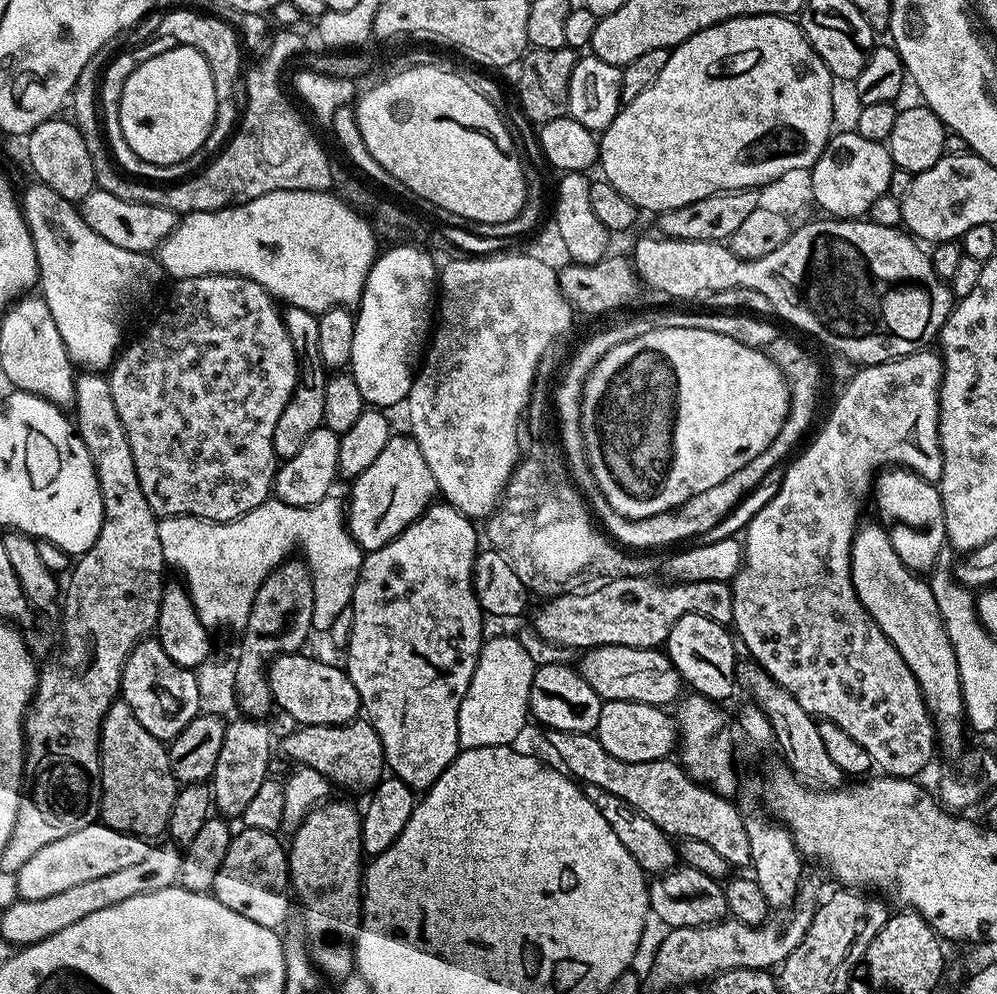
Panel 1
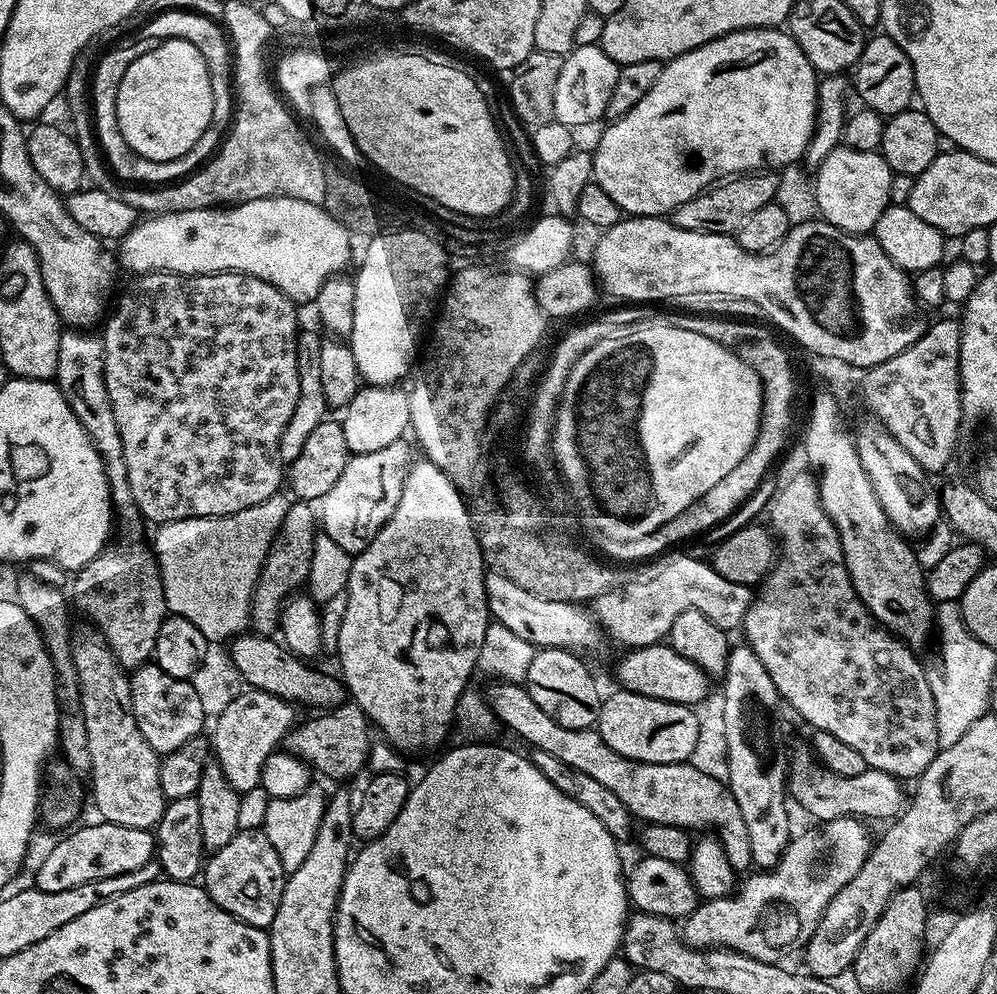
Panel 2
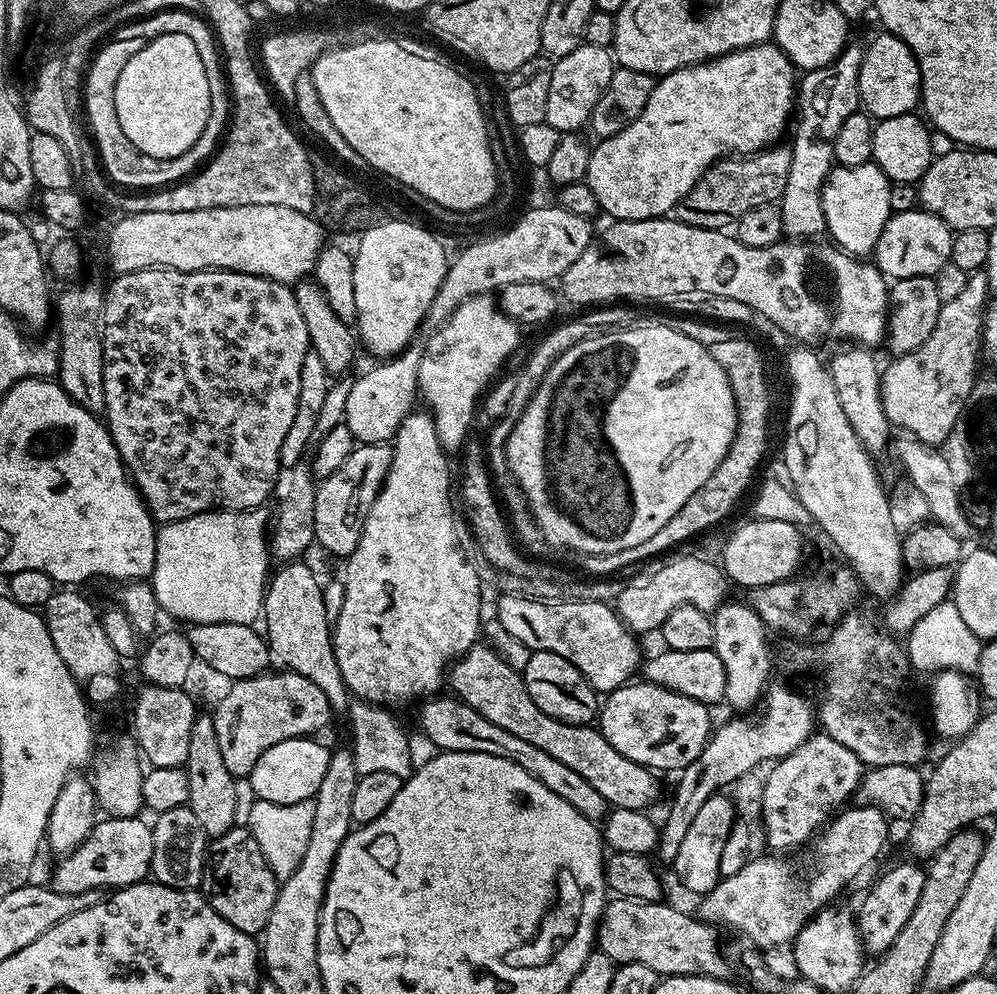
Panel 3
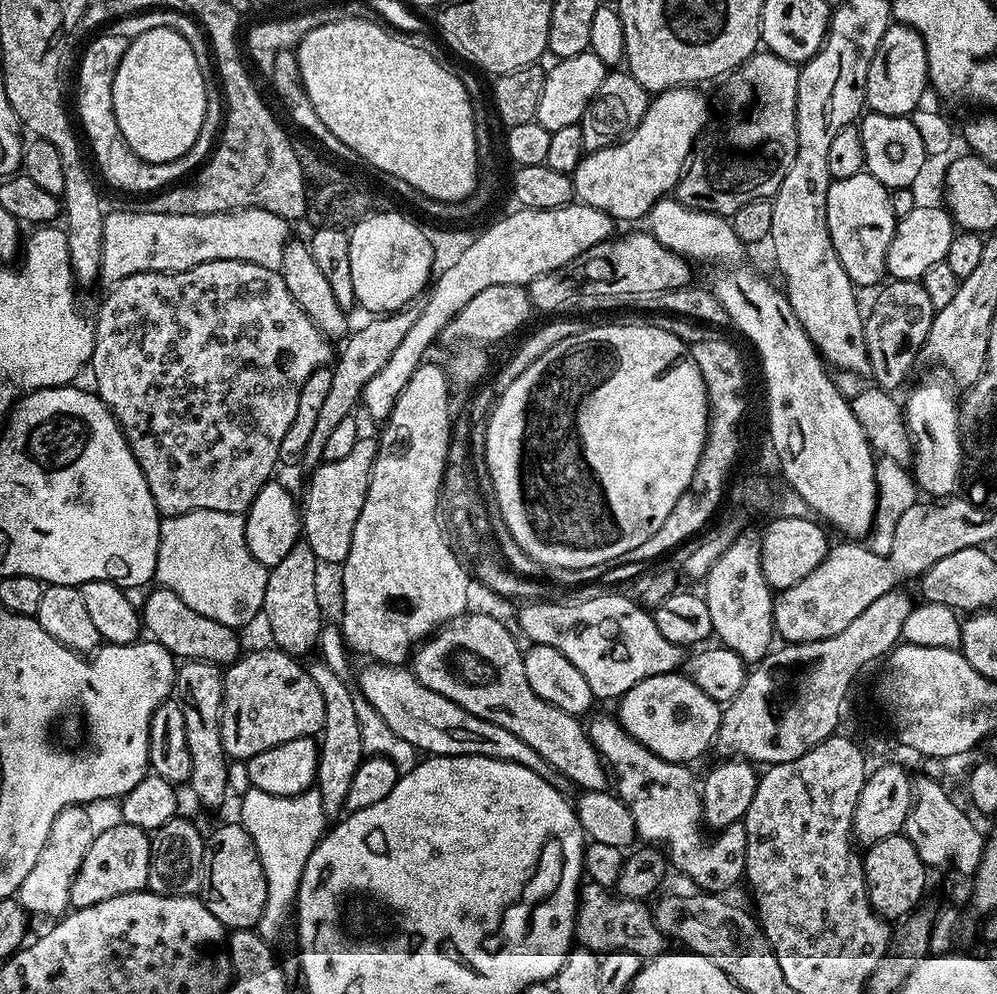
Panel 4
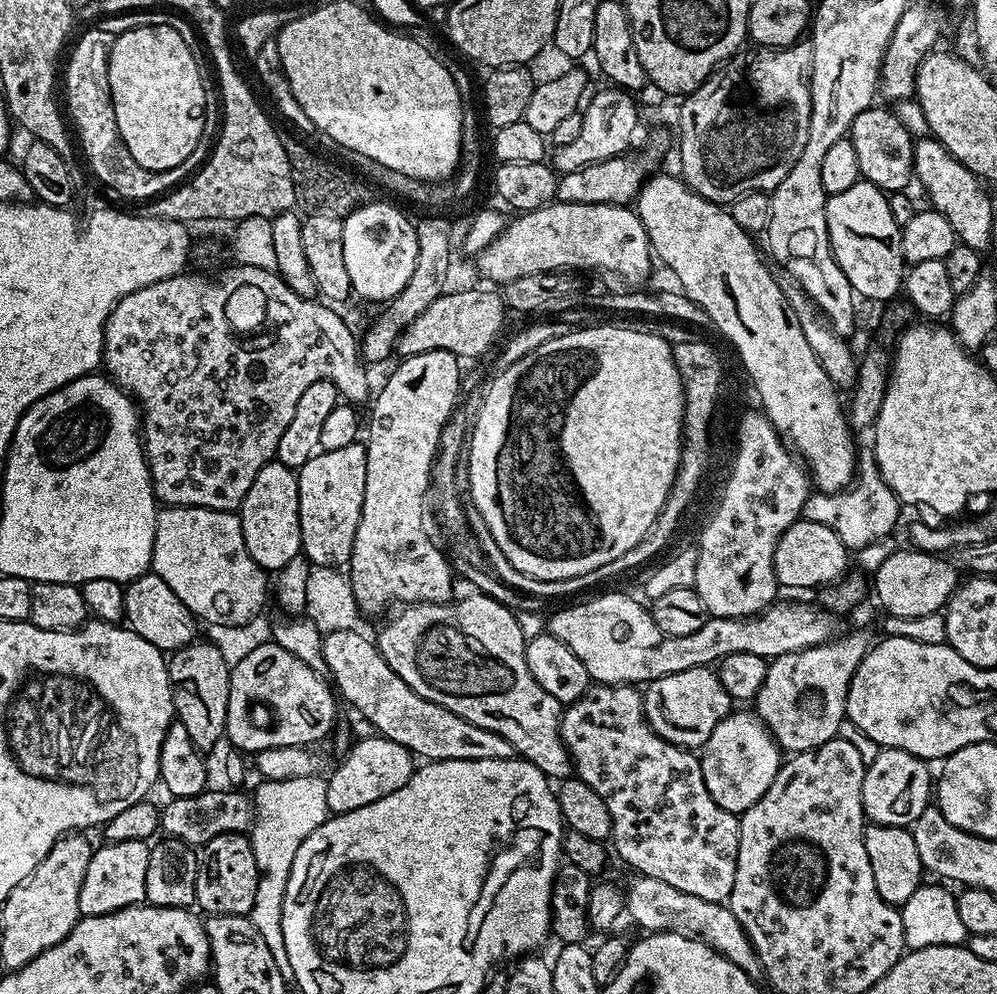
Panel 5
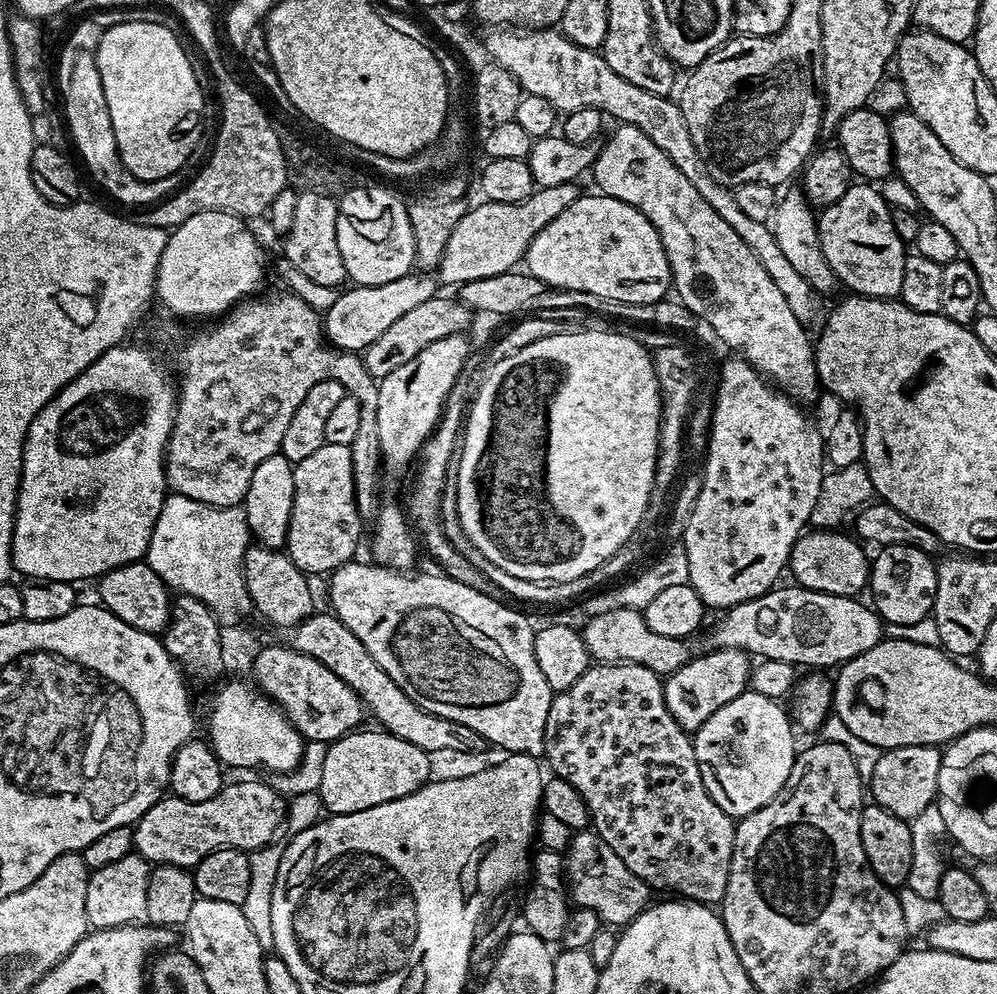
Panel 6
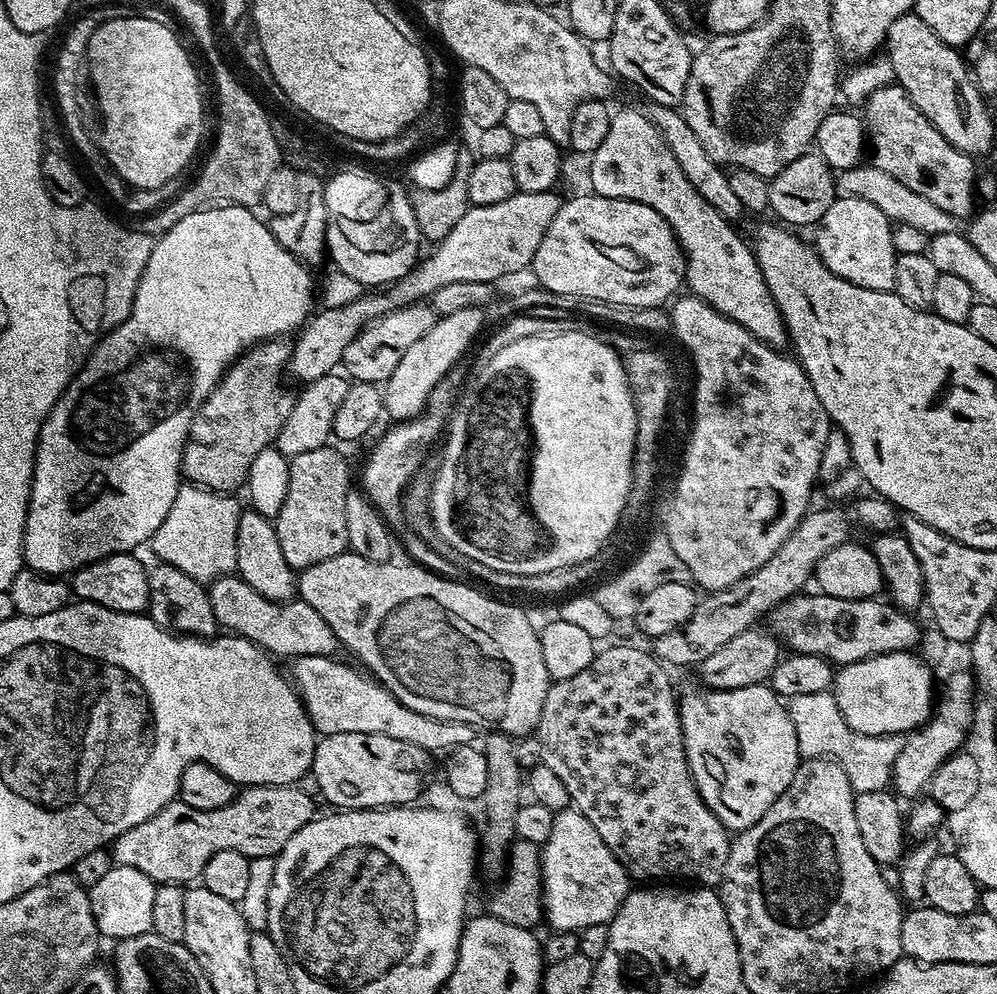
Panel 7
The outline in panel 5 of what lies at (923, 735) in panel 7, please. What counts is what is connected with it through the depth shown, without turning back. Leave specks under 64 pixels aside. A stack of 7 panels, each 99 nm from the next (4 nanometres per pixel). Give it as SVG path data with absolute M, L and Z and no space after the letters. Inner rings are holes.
M880 748L864 769L862 806L865 817L882 826L908 828L915 825L934 796L934 776L928 773L928 768L925 761L906 750Z

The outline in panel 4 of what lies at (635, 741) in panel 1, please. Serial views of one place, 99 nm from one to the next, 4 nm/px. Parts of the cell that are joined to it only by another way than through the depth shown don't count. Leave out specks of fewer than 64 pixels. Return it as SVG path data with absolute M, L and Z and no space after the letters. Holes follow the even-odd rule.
M679 671L658 674L638 682L624 696L619 697L620 725L631 734L646 750L658 754L658 758L675 764L691 765L709 747L713 747L720 732L721 705L710 698L686 674Z

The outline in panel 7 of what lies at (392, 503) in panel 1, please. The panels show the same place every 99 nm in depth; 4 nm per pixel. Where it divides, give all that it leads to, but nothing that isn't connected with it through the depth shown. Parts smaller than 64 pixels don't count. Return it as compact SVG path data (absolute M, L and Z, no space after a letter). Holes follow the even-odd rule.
M325 446L318 450L309 450L306 454L298 454L289 459L289 485L286 500L274 517L278 542L282 545L282 555L286 562L297 570L314 566L318 562L326 562L326 558L334 558L338 554L349 551L346 538L346 494L353 483L352 472L348 469L348 460L333 446Z

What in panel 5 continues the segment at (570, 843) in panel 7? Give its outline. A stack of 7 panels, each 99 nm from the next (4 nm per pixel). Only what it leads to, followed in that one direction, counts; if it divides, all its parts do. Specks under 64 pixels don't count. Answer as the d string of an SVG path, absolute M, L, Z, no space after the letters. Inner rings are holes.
M637 875L636 881L626 888L626 916L633 920L645 933L673 932L689 936L692 940L700 940L709 944L715 952L726 957L731 964L736 964L749 974L757 971L756 954L752 951L752 943L742 930L742 926L727 903L715 904L702 898L694 898L682 890L674 890L674 886L666 882L658 882L658 878Z

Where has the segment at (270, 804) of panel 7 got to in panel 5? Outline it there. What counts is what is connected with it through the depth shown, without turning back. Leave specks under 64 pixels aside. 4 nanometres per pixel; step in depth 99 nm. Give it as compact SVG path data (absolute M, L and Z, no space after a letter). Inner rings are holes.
M205 790L190 798L169 799L169 804L160 808L159 831L165 837L193 846L202 846L210 842L210 838L247 833L253 825L253 801L240 790L212 791Z

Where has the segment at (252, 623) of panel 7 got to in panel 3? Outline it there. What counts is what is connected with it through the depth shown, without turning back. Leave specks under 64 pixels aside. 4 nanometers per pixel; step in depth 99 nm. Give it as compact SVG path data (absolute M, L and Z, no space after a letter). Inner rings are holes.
M444 695L425 699L420 708L420 728L430 743L437 744L440 752L477 752L504 758L509 764L522 766L522 770L538 781L549 796L562 798L562 802L572 807L581 818L589 822L603 821L606 815L604 799L602 794L598 794L598 790L594 790L594 786L590 786L590 782L586 782L586 778L581 778L574 770L570 770L570 766L558 762L558 758L546 754L546 750L538 750L538 746L517 738L515 734L510 734L510 730L502 730L502 726L486 722L486 718L478 714L478 710L462 703L459 698Z

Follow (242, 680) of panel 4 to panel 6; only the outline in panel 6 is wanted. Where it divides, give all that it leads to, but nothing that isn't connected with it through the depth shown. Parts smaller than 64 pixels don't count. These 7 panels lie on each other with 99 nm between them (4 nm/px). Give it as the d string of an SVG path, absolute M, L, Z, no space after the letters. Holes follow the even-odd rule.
M272 644L269 648L268 645L261 647L252 660L250 676L255 687L284 711L285 718L298 729L305 741L341 740L348 733L357 731L361 727L360 719L366 716L358 694L354 694L354 690L350 690L334 670L326 670L322 662L291 646L279 648Z

